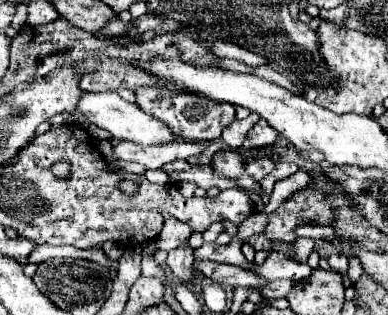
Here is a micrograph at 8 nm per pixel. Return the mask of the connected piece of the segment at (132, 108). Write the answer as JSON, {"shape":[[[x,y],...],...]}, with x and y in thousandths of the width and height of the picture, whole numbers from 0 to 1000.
{"shape":[[[216,292],[211,317],[201,324],[201,349],[222,362],[242,400],[278,413],[299,444],[330,444],[361,463],[418,463],[459,444],[459,432],[433,406],[433,394],[418,394],[418,381],[407,381],[402,368],[366,356],[345,324],[314,317],[299,292]]]}

